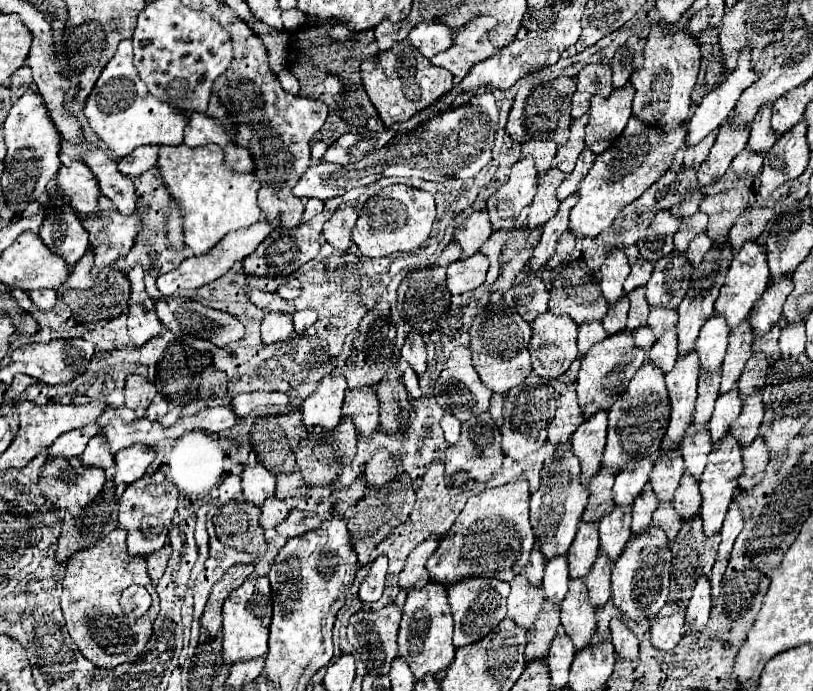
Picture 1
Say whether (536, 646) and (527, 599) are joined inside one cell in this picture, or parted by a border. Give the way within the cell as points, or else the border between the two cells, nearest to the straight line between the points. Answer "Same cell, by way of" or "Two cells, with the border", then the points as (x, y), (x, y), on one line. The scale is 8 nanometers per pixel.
Two cells, with the border (527, 632), (531, 631), (533, 629), (533, 626), (535, 626), (535, 622), (539, 617), (539, 612), (541, 612), (542, 610), (544, 601)

